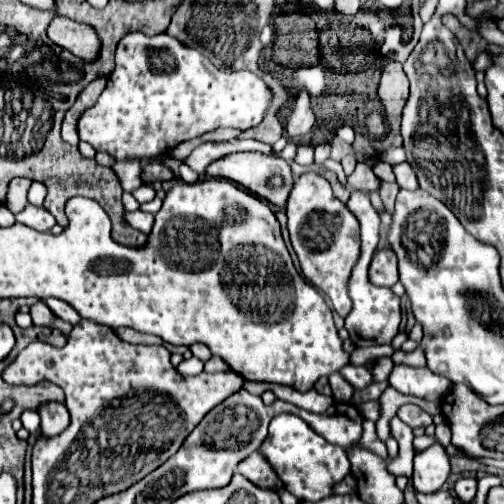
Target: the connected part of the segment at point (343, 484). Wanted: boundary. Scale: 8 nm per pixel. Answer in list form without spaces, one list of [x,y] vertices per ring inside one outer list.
[[[352,474],[347,475],[340,483],[333,487],[334,494],[349,494],[356,491],[357,480]]]

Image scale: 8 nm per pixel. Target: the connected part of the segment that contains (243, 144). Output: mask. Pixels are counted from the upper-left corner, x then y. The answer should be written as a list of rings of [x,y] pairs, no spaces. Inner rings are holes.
[[[230,140],[230,142],[214,142],[214,144],[206,142],[198,146],[184,162],[198,174],[204,174],[208,164],[212,164],[214,160],[232,152],[248,152],[248,150],[258,150],[258,152],[268,154],[268,144],[258,142],[258,140]]]

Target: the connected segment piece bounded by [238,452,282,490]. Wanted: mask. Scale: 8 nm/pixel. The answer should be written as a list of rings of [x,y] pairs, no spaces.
[[[254,452],[246,460],[242,460],[238,464],[238,472],[242,476],[246,476],[248,480],[252,480],[254,484],[260,484],[260,488],[276,488],[278,490],[282,484],[276,470],[268,464],[268,460],[260,452]]]

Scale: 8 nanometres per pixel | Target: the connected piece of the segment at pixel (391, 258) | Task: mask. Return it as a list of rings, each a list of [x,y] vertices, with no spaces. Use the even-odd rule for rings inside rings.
[[[392,248],[378,250],[370,264],[370,282],[376,286],[394,286],[398,282],[396,254]]]

